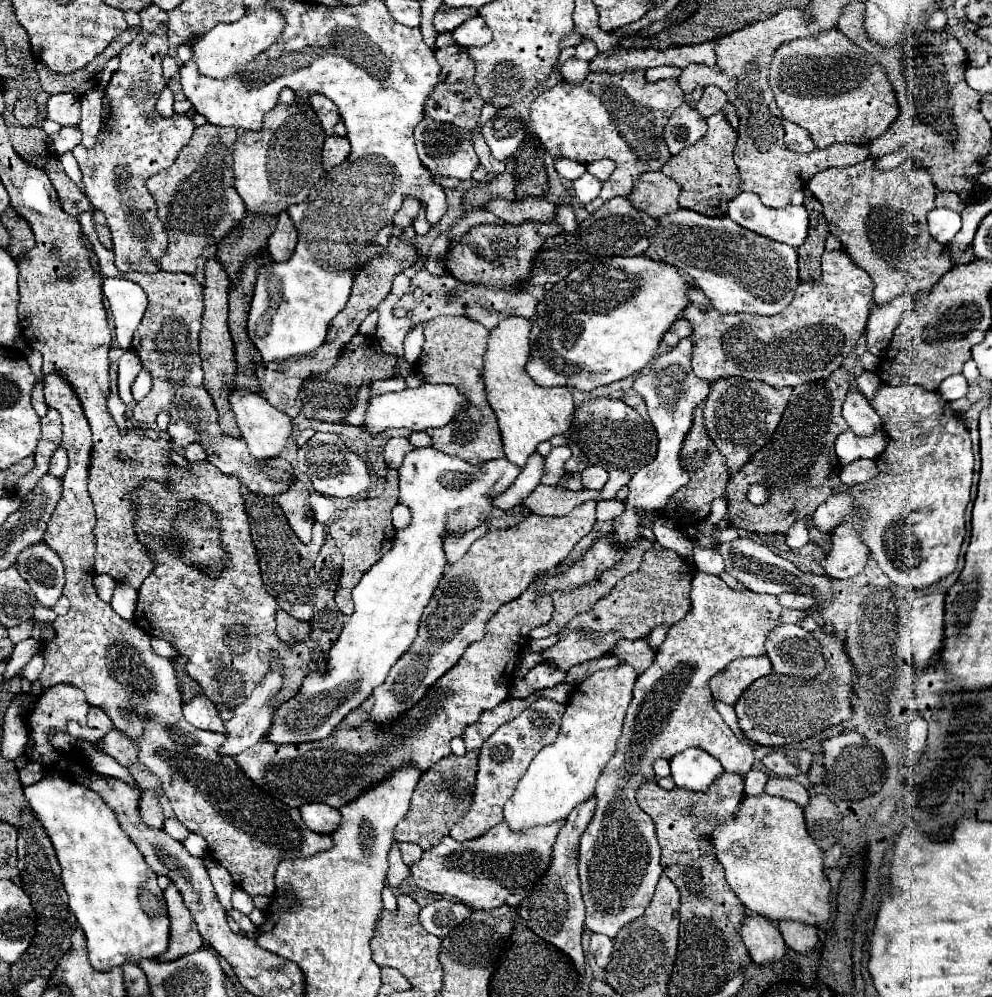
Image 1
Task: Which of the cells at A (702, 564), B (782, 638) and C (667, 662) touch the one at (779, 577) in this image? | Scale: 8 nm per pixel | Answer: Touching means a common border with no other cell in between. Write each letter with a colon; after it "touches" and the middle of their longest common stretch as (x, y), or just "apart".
A: touches (722, 557)
B: apart
C: touches (760, 593)

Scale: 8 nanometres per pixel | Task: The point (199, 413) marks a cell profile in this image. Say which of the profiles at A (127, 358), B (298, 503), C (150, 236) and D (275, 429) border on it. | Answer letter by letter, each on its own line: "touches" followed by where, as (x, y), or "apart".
A: touches (137, 356)
B: touches (285, 490)
C: touches (129, 271)
D: touches (252, 455)

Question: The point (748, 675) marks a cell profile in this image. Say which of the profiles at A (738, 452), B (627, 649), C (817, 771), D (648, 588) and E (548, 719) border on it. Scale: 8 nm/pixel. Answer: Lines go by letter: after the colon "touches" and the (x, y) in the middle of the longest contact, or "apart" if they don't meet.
A: apart
B: apart
C: apart
D: apart
E: apart

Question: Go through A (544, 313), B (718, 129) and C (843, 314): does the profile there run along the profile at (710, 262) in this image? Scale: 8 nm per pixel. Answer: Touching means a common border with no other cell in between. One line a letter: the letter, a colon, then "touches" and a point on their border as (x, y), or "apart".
A: touches (677, 269)
B: touches (702, 213)
C: touches (744, 311)

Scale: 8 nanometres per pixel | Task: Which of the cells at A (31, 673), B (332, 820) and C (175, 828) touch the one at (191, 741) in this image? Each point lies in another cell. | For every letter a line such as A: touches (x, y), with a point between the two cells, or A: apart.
A: touches (43, 664)
B: touches (308, 827)
C: touches (182, 824)

